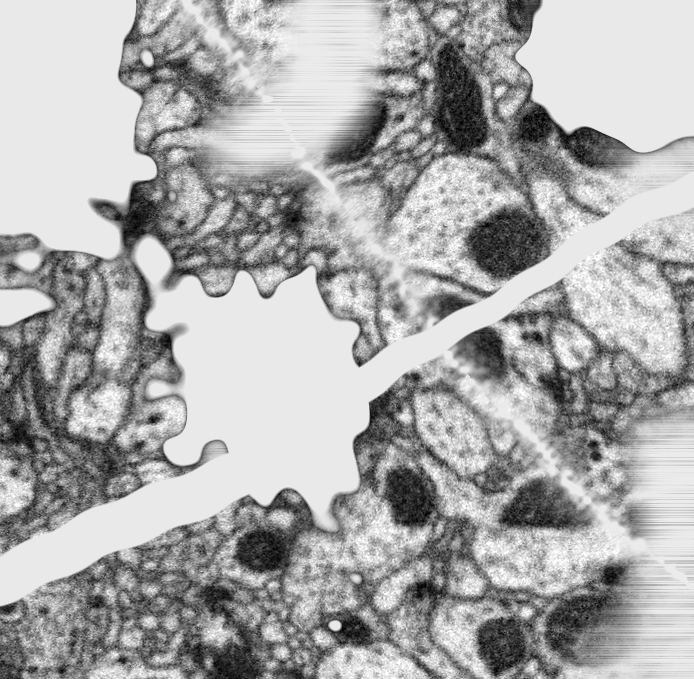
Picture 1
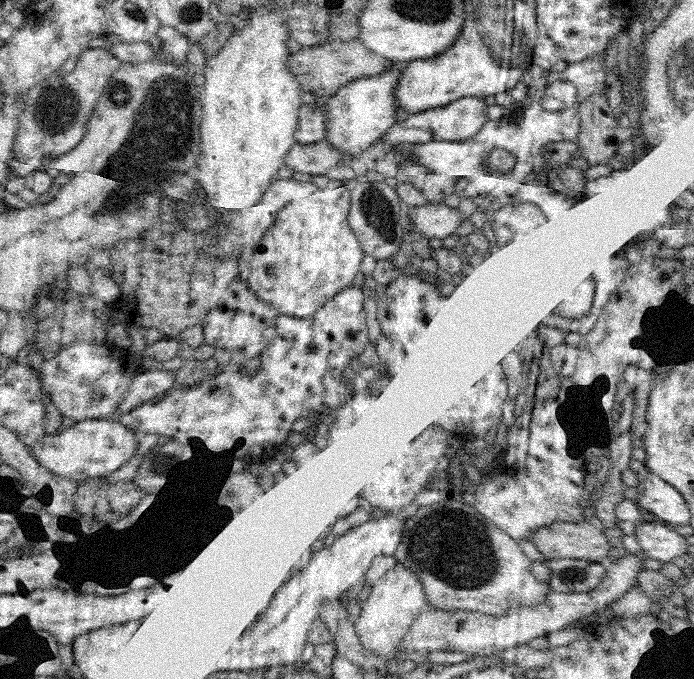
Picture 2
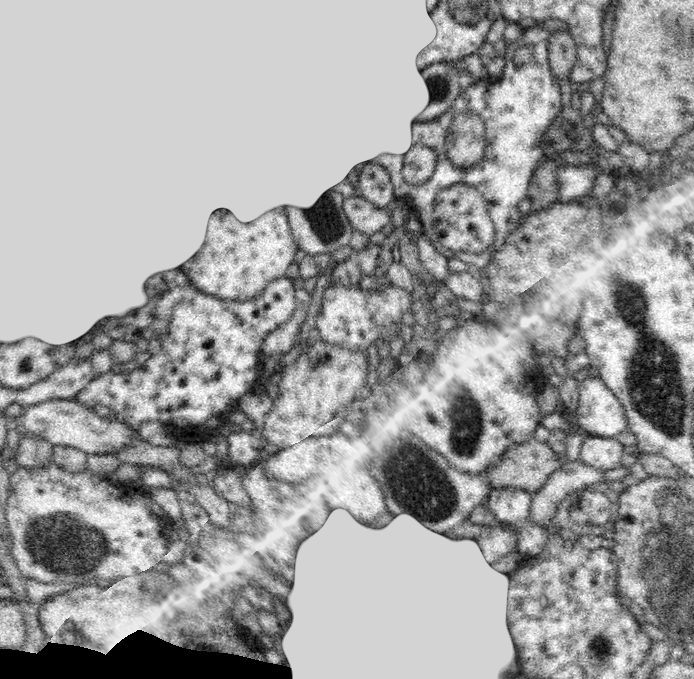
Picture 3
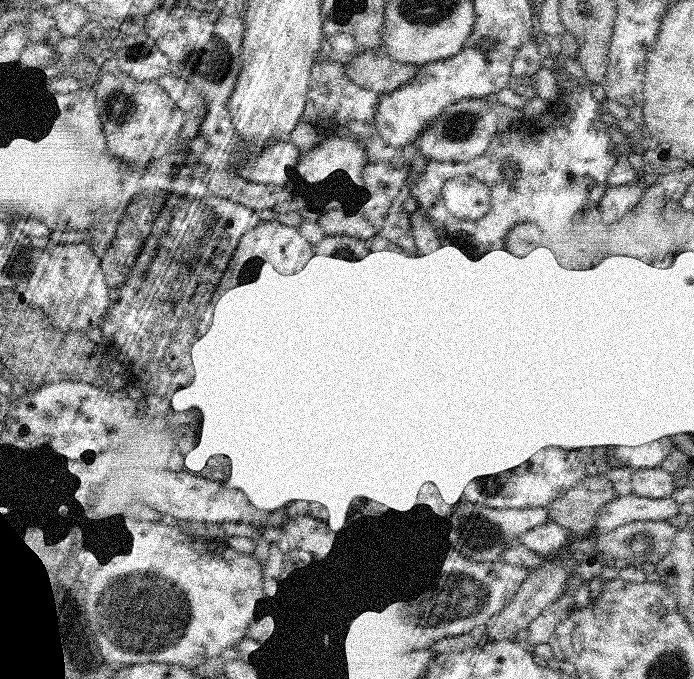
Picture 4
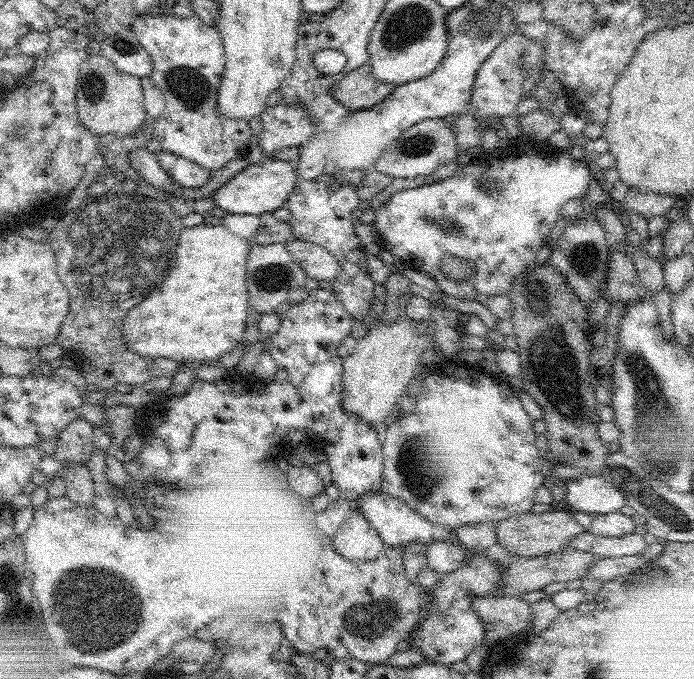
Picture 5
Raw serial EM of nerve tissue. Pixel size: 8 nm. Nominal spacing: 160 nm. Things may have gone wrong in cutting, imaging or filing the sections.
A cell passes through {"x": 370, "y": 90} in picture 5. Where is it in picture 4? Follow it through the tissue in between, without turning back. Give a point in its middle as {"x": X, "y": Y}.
{"x": 374, "y": 70}

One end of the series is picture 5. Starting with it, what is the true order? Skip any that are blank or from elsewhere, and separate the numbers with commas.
5, 4, 3, 2, 1

